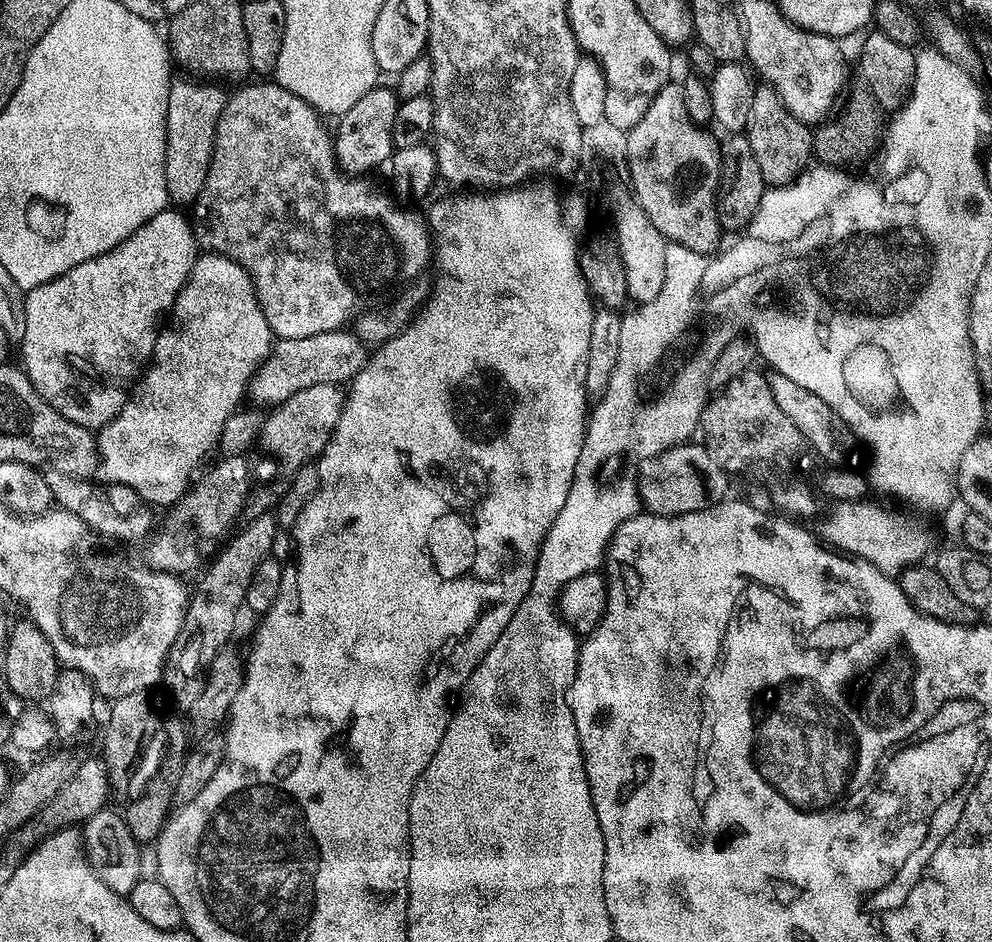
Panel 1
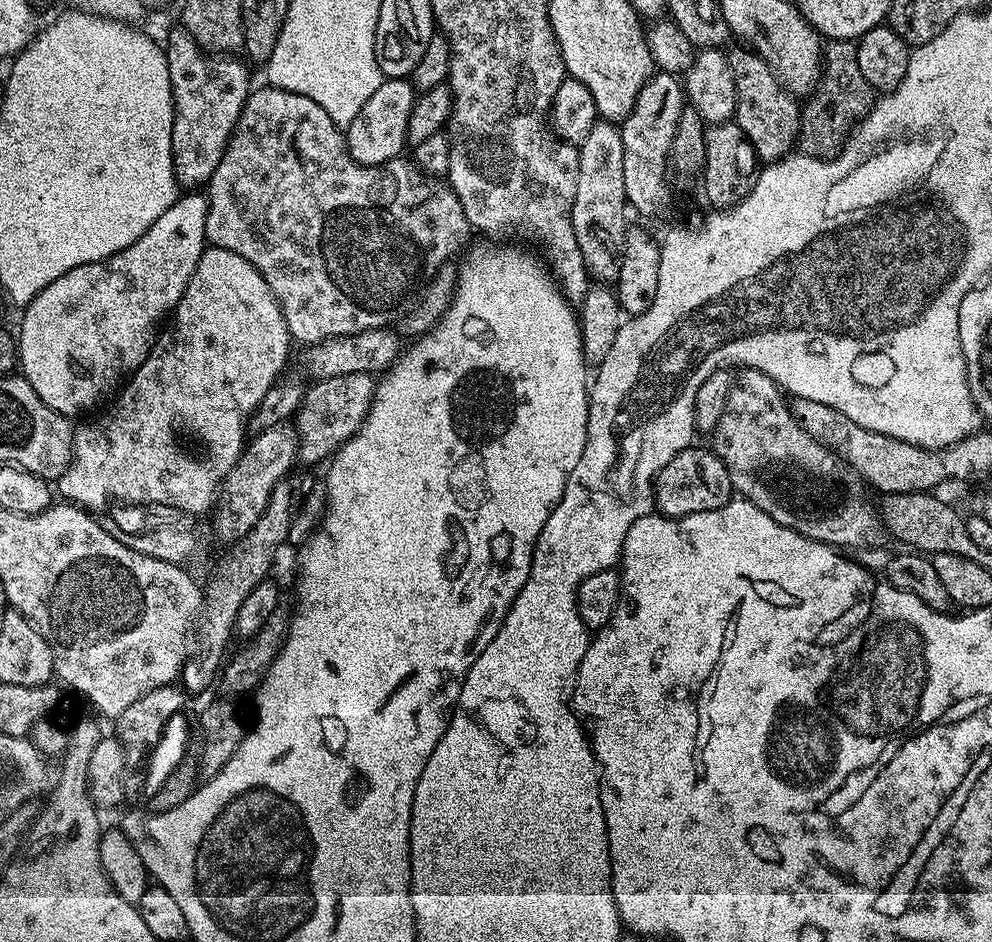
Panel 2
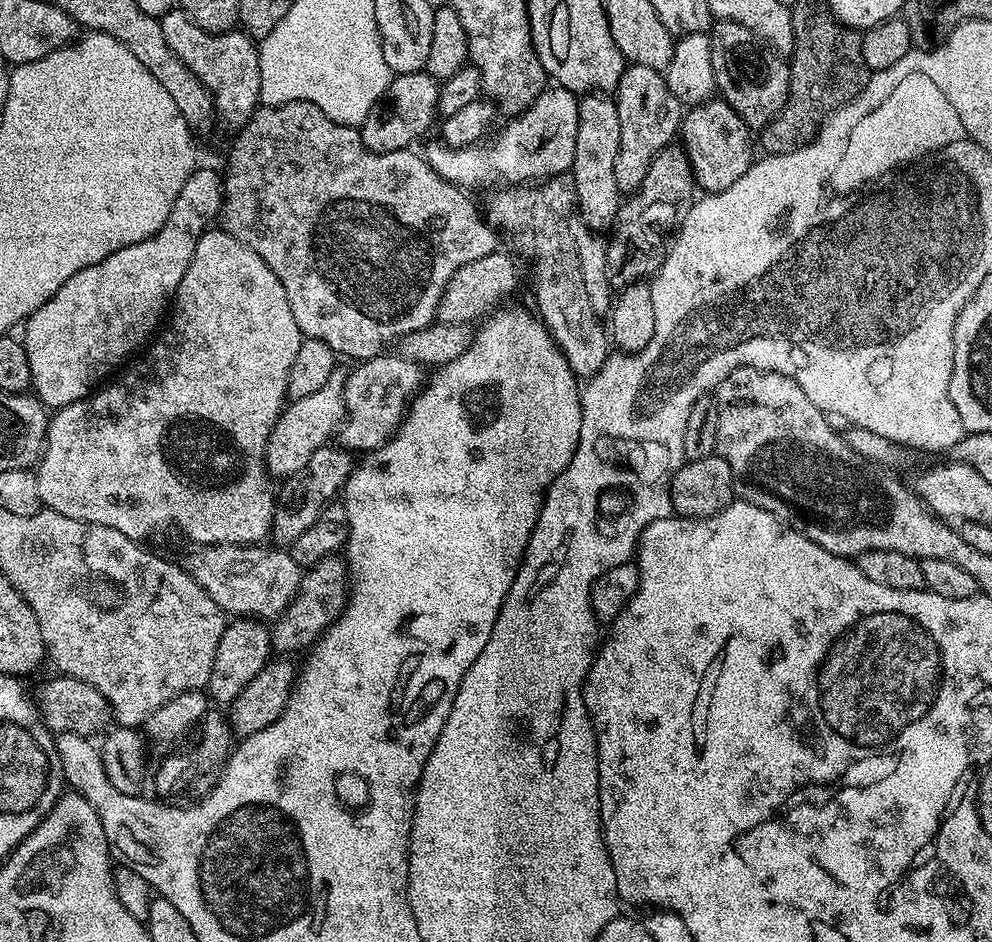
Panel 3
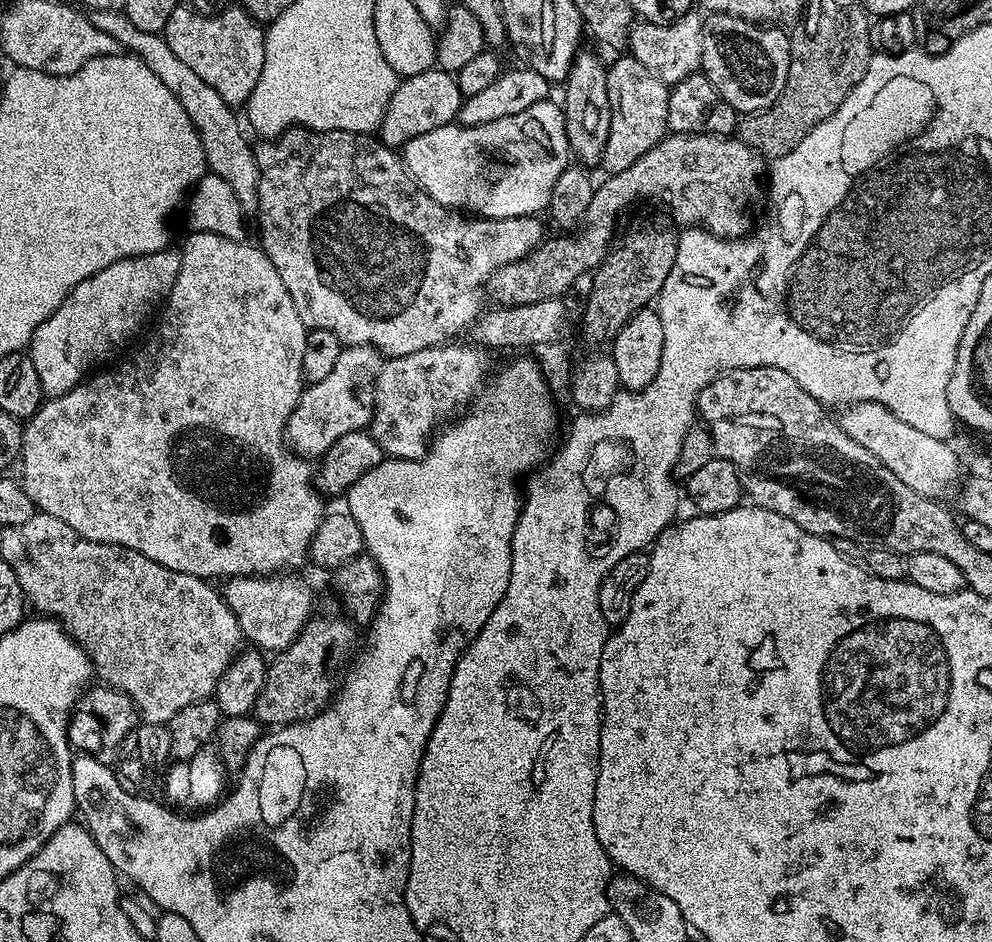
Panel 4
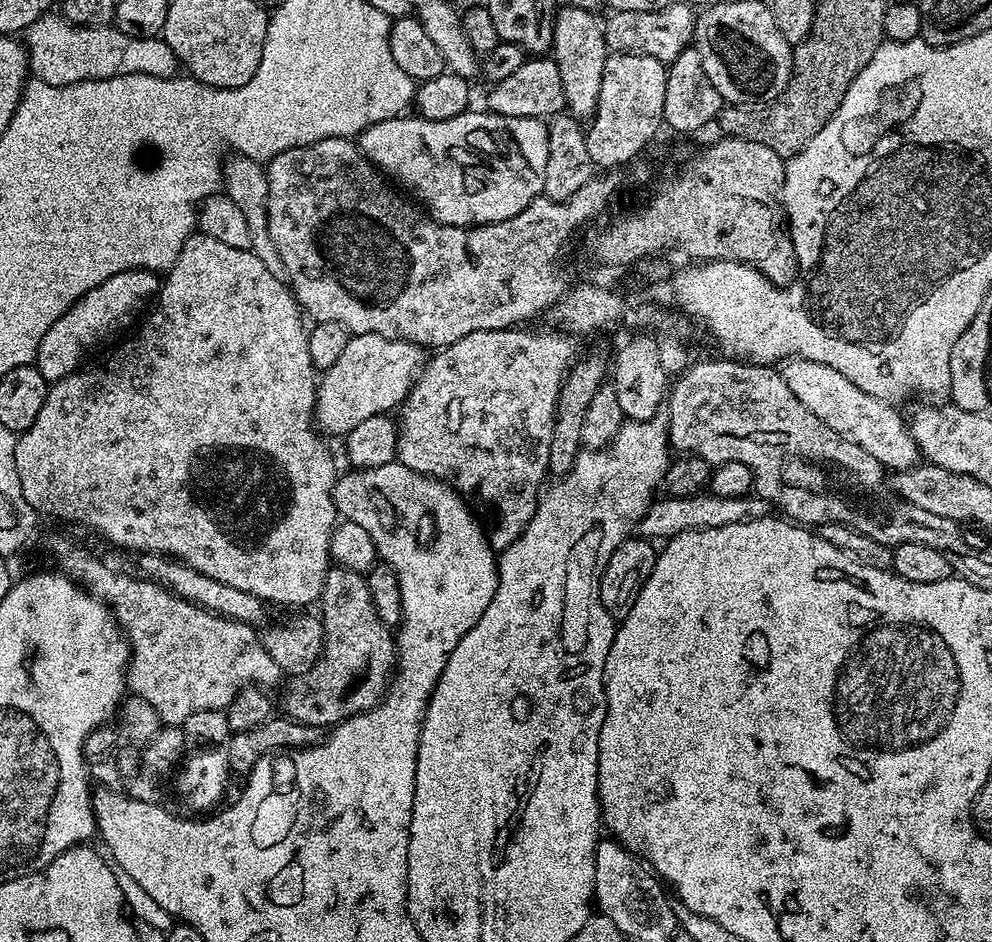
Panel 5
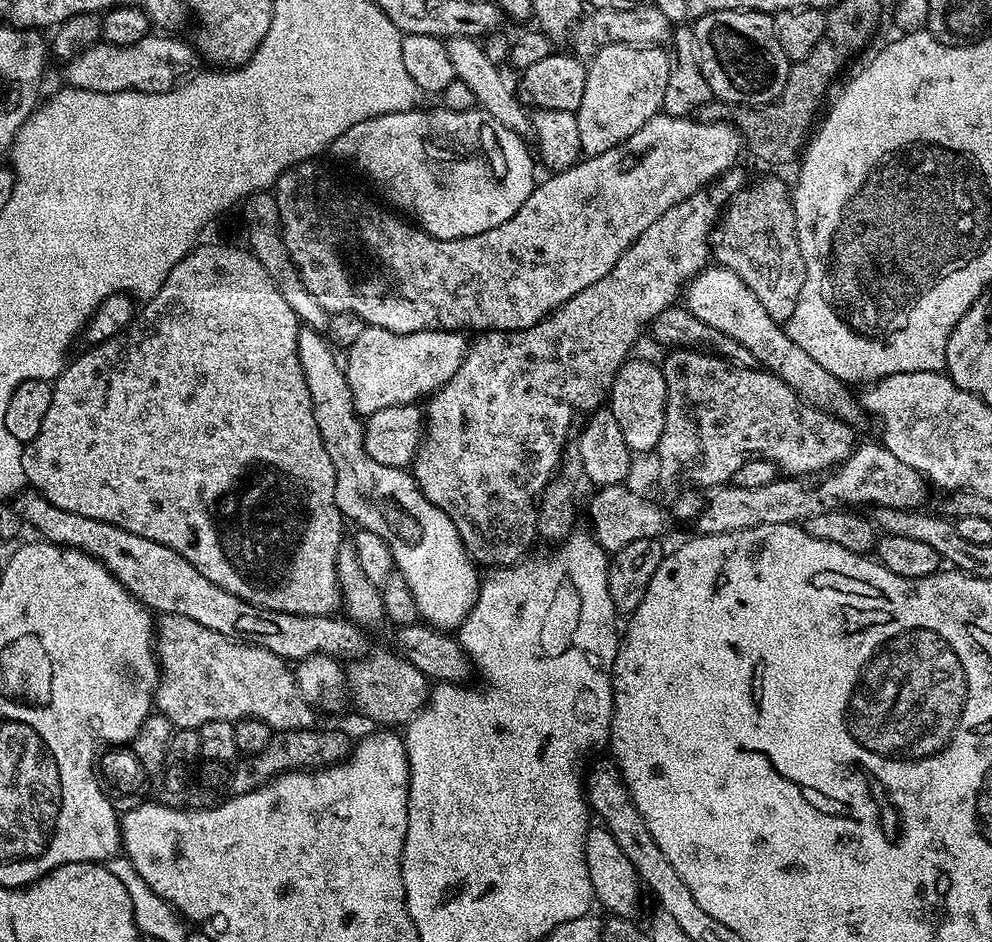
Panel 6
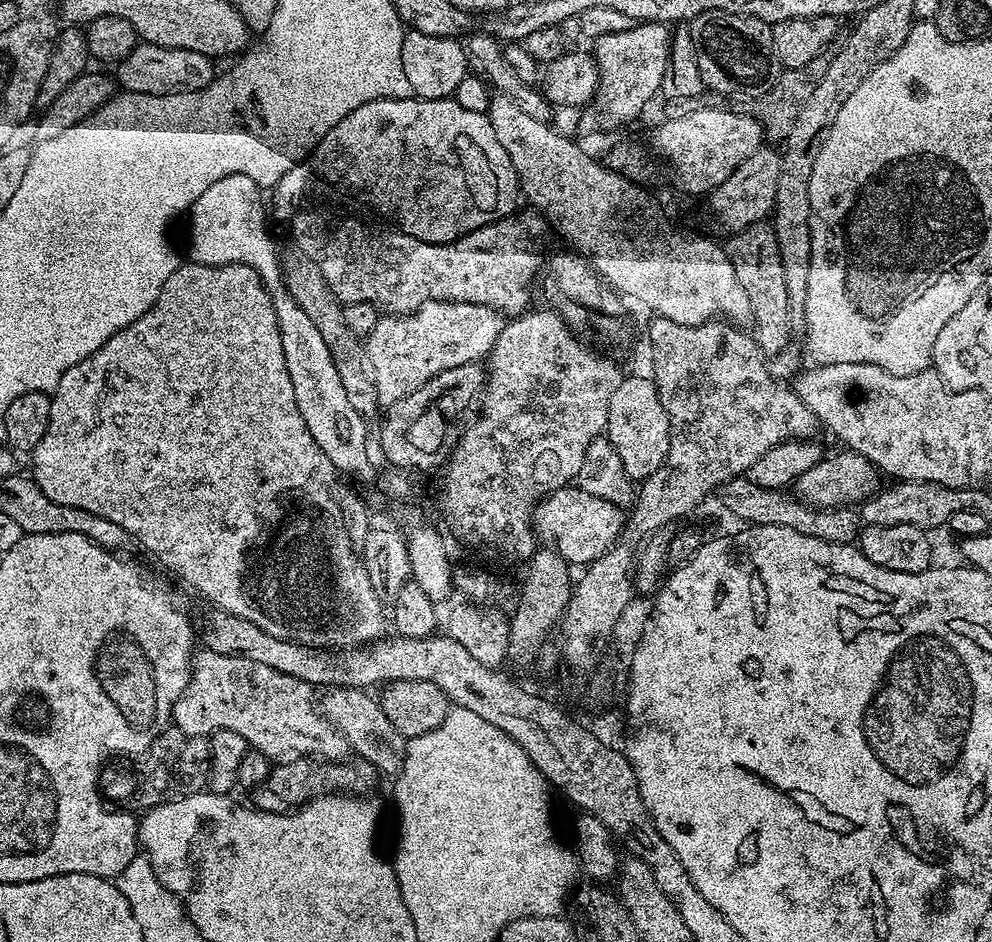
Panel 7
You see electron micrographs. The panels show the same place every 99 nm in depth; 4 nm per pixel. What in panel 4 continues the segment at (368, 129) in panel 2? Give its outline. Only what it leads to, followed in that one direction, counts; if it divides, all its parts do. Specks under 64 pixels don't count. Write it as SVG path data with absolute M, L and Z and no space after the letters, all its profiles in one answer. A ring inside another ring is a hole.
M433 66L422 74L403 77L397 83L380 122L378 129L380 143L387 148L400 150L409 140L418 138L418 134L430 134L430 130L438 130L453 123L460 115L461 99L455 75L443 72L441 68Z

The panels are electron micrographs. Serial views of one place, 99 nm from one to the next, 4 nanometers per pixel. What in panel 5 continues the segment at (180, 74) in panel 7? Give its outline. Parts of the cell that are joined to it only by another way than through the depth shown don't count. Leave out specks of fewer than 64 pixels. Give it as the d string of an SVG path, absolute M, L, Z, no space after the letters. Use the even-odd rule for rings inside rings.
M45 14L23 33L22 43L28 50L31 75L50 86L70 86L83 80L105 80L126 74L150 74L158 78L177 75L178 61L174 50L162 39L130 38L114 26L88 28L71 24L63 15Z

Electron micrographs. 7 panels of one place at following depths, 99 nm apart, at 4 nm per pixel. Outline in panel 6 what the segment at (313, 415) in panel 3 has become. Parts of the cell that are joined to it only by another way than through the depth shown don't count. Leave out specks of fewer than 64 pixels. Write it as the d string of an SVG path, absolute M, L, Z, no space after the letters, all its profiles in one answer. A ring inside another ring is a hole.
M371 326L364 327L362 334L354 341L354 346L350 346L346 349L348 364L346 360L346 363L343 365L344 376L348 379L348 385L352 391L353 409L355 409L361 417L366 418L372 412L386 410L386 406L394 406L395 404L416 404L431 396L432 393L437 392L446 382L450 382L450 378L454 378L454 374L462 366L464 355L466 355L470 347L469 341L467 339L464 341L464 336L465 333L460 330L441 330L439 328L426 328L423 332L415 332L414 334L394 334L390 330L382 330L381 328L374 328Z

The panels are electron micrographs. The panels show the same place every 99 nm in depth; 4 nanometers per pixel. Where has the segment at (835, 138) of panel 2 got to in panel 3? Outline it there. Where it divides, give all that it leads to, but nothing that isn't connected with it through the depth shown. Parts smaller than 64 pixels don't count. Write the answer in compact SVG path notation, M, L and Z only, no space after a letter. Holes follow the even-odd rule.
M812 4L804 12L804 17L793 19L794 46L788 66L788 97L782 109L765 128L759 129L758 144L767 155L777 156L798 150L808 144L820 131L820 125L837 112L843 104L849 104L863 90L870 75L866 58L862 58L862 35L857 29L847 28L831 12Z

